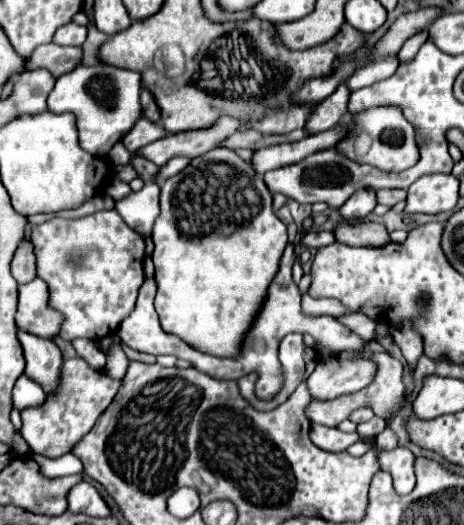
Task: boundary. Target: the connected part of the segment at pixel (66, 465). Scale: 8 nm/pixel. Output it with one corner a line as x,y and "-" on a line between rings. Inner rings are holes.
32,453
30,457
39,464
41,473
46,478
58,478
66,474
80,474
82,462
74,454
62,454
58,458
46,458
46,456

